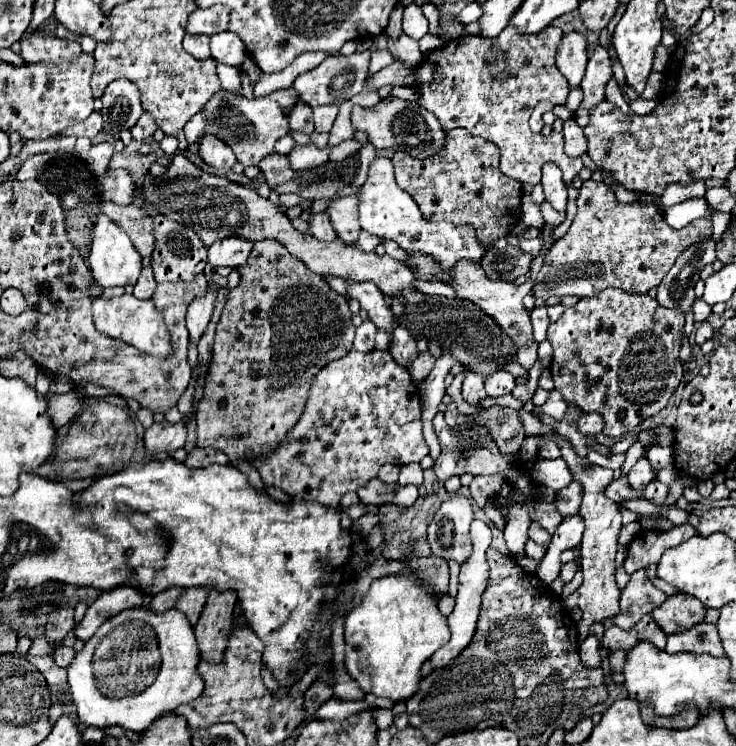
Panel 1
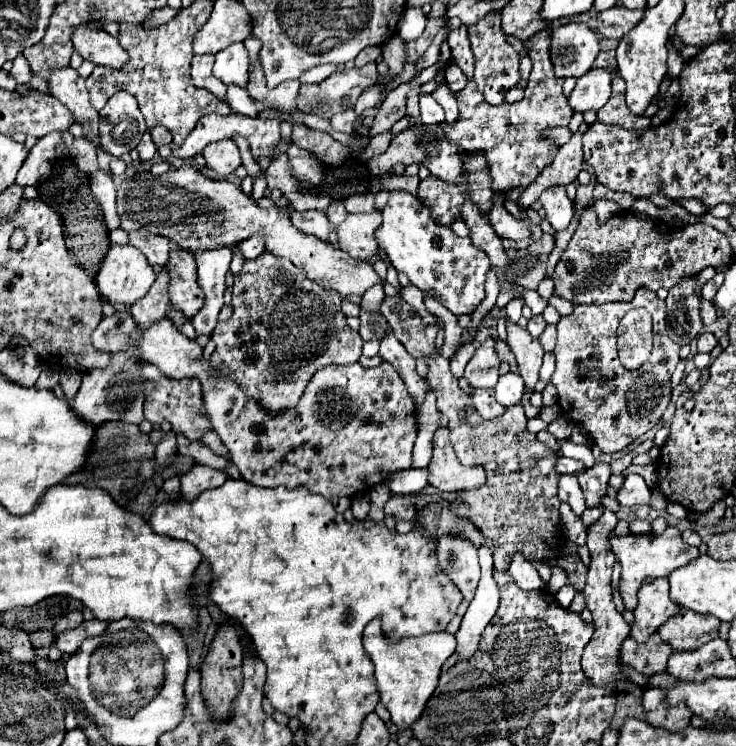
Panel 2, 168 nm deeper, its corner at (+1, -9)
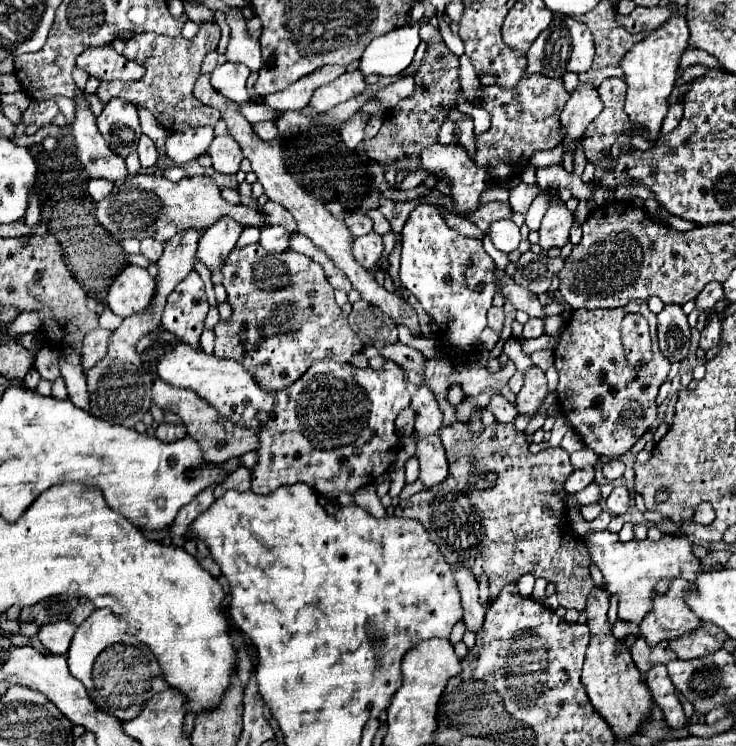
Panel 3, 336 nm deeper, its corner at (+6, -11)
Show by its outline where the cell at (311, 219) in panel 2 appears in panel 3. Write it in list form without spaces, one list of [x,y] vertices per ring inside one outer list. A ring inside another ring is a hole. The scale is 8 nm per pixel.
[[[266,202],[262,206],[262,216],[264,216],[264,226],[282,226],[282,228],[290,228],[290,230],[296,230],[296,224],[294,224],[294,218],[290,216],[290,212],[286,212],[286,208],[282,208],[282,204],[276,204],[276,202]]]

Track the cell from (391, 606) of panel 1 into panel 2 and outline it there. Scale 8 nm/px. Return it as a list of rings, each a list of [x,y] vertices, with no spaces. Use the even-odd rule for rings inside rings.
[[[375,618],[365,626],[363,648],[375,666],[379,702],[389,710],[391,722],[397,724],[399,730],[403,730],[409,728],[411,722],[421,716],[427,700],[431,698],[437,686],[443,662],[455,652],[455,638],[445,632],[433,632],[395,640],[381,630],[381,620]]]

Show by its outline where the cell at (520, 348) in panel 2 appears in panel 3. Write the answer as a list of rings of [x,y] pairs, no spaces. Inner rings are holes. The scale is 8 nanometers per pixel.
[[[538,366],[526,370],[524,386],[516,394],[516,408],[518,408],[518,412],[526,414],[526,416],[534,416],[540,410],[546,394],[548,394],[548,388],[546,388],[544,372]]]

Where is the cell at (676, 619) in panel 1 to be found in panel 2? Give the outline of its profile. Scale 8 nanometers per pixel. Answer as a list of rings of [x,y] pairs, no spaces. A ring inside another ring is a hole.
[[[679,610],[669,622],[659,626],[659,636],[673,650],[695,650],[703,642],[717,636],[719,620],[715,616],[691,614],[691,610]]]

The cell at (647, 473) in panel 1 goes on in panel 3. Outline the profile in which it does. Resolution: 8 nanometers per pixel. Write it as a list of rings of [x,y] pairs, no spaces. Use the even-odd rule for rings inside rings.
[[[620,484],[620,486],[616,486],[616,488],[612,490],[612,494],[608,496],[606,506],[608,506],[608,512],[610,512],[610,514],[620,516],[620,514],[624,514],[624,512],[628,510],[628,502],[630,502],[630,494],[628,494],[626,486]]]

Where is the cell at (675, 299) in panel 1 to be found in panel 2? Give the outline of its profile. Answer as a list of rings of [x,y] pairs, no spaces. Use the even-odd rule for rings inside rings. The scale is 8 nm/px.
[[[685,276],[681,278],[667,296],[667,334],[673,342],[689,344],[693,338],[699,336],[703,322],[699,316],[699,302],[701,296],[695,292],[699,276]]]

